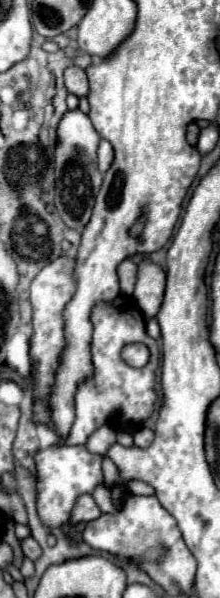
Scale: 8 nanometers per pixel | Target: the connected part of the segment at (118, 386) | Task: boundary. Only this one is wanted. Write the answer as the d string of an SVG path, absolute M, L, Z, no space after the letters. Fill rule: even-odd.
M119 296L113 300L113 304L97 304L91 314L95 332L93 332L93 364L95 364L95 374L89 382L83 382L77 388L75 396L75 408L77 408L77 420L71 428L69 438L65 444L85 444L85 440L95 432L101 424L109 420L119 420L123 426L131 424L143 424L153 410L155 410L155 370L159 366L159 348L157 342L145 332L145 320L135 304L133 298ZM131 342L143 342L151 358L143 368L133 368L121 358L121 348Z

